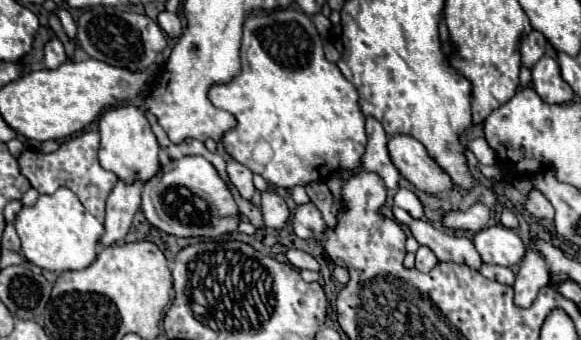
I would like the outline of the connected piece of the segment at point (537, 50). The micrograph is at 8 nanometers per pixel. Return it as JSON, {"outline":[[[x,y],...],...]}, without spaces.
{"outline":[[[531,31],[521,43],[521,63],[531,69],[545,55],[547,41],[539,31]]]}

